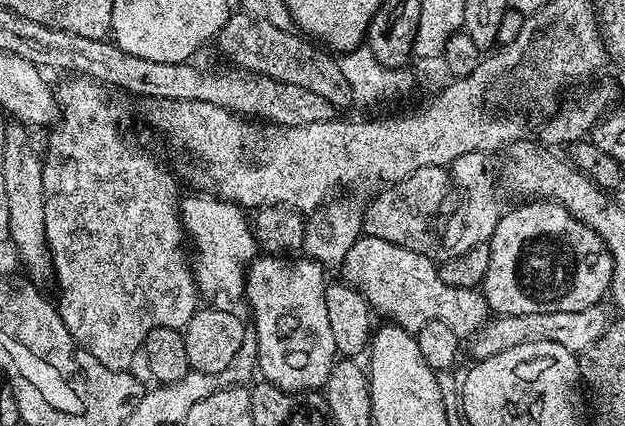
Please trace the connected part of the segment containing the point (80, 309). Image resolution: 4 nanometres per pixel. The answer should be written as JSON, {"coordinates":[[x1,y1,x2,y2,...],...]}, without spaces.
{"coordinates":[[71,76,57,86,57,97,61,117,57,128,50,131,51,139,47,142,47,154,45,150,45,161,43,163,43,191,45,192,45,234,47,246,51,250,51,264,53,267,53,282,59,285,59,298,57,297,57,309,65,328,77,340,85,352,97,356,101,364,110,370,127,370,130,367,133,356,140,353,147,335,153,328,180,329,186,326,187,321,194,316,195,311,200,309,201,295,198,286,195,285,195,272,189,261,189,250,185,245,185,231,183,219,179,216,181,205,181,193,179,194,180,179,170,174,157,159,143,150,127,143,123,135,123,126,119,123,119,117,123,110,115,102,107,99,108,91,102,82,93,78,82,76]]}

